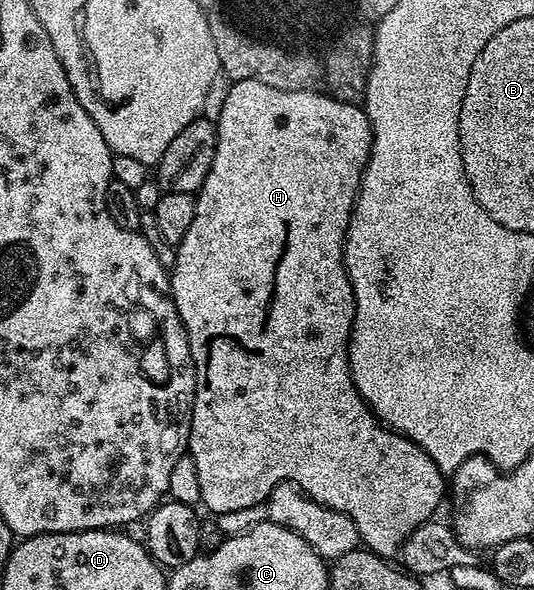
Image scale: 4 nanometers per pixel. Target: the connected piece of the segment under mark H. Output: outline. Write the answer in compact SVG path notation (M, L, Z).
M243 79L230 83L227 88L217 117L219 135L213 168L209 168L209 176L205 176L205 184L199 189L193 224L189 232L185 232L185 240L179 242L175 267L169 272L171 299L187 333L191 359L195 362L195 399L187 450L193 464L197 464L197 481L201 483L199 501L212 510L212 515L218 516L237 509L262 506L278 482L296 482L310 498L317 500L317 504L345 512L345 516L357 524L360 543L383 559L391 560L394 554L396 557L402 551L404 540L416 528L438 515L435 513L443 502L445 476L429 455L413 444L413 440L379 421L351 379L347 346L351 343L355 319L355 293L343 263L343 243L347 240L347 226L355 208L359 182L371 156L371 125L367 112L362 105L342 102L327 92L318 94L319 90L315 88L282 91L261 79Z

